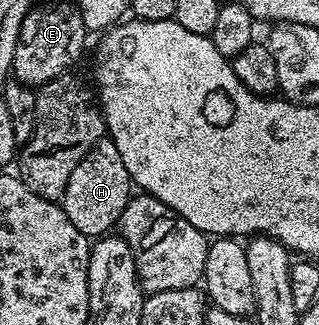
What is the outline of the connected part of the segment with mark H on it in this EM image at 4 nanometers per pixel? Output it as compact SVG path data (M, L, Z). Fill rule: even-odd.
M105 136L96 146L89 148L89 152L81 160L81 164L77 164L77 168L73 168L73 176L69 176L69 184L63 193L61 205L65 216L69 216L69 220L73 220L73 228L77 228L77 232L81 232L89 240L94 240L106 235L118 223L121 212L132 196L133 183L125 168L125 160L121 160L121 152L117 152L117 144L113 144L110 137Z

